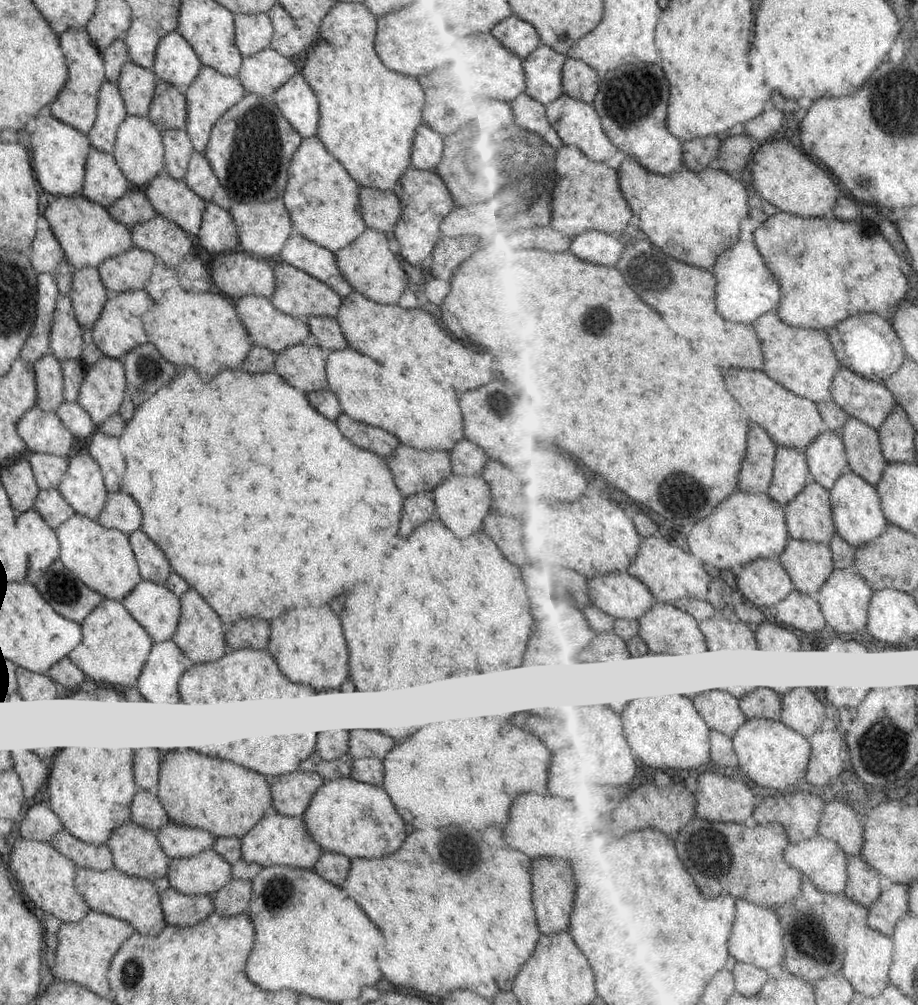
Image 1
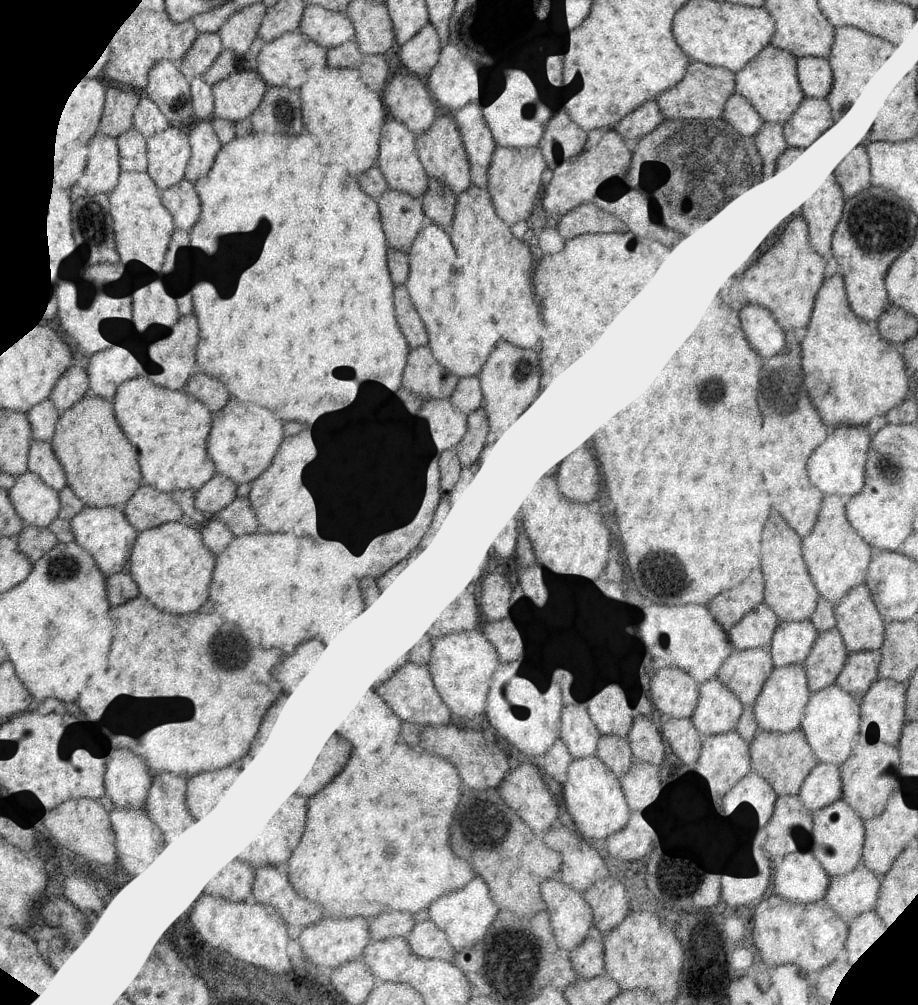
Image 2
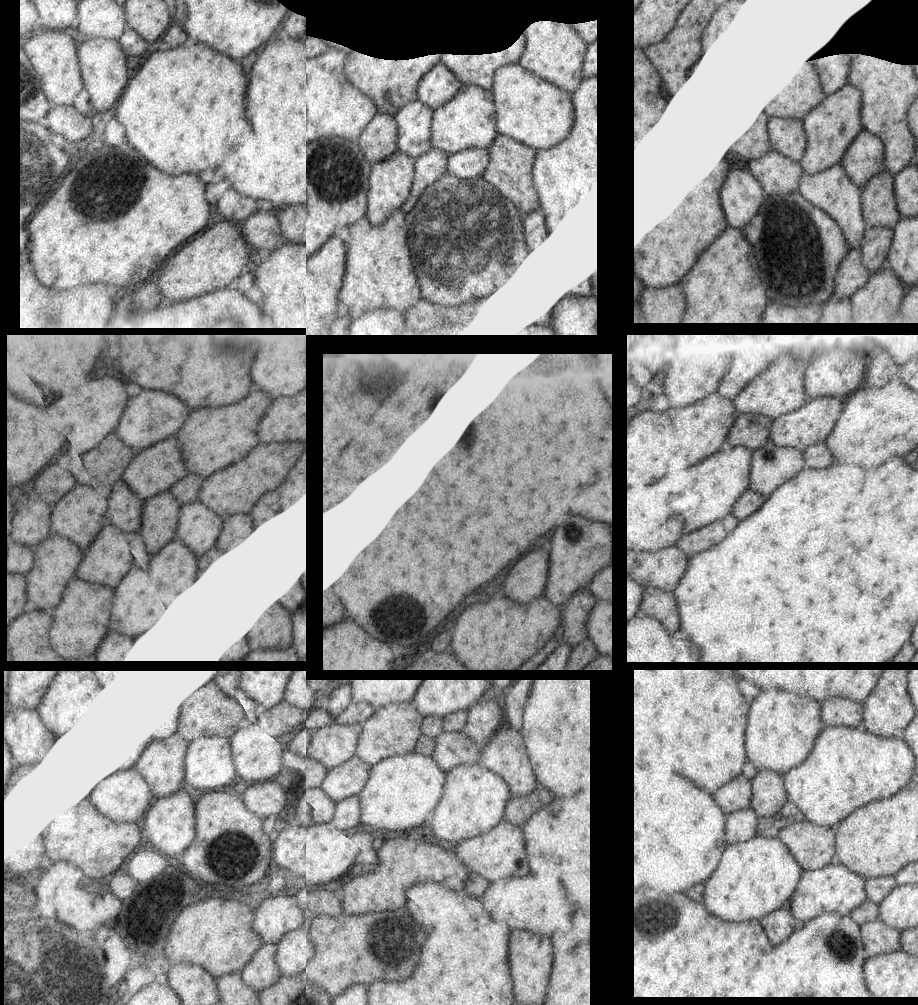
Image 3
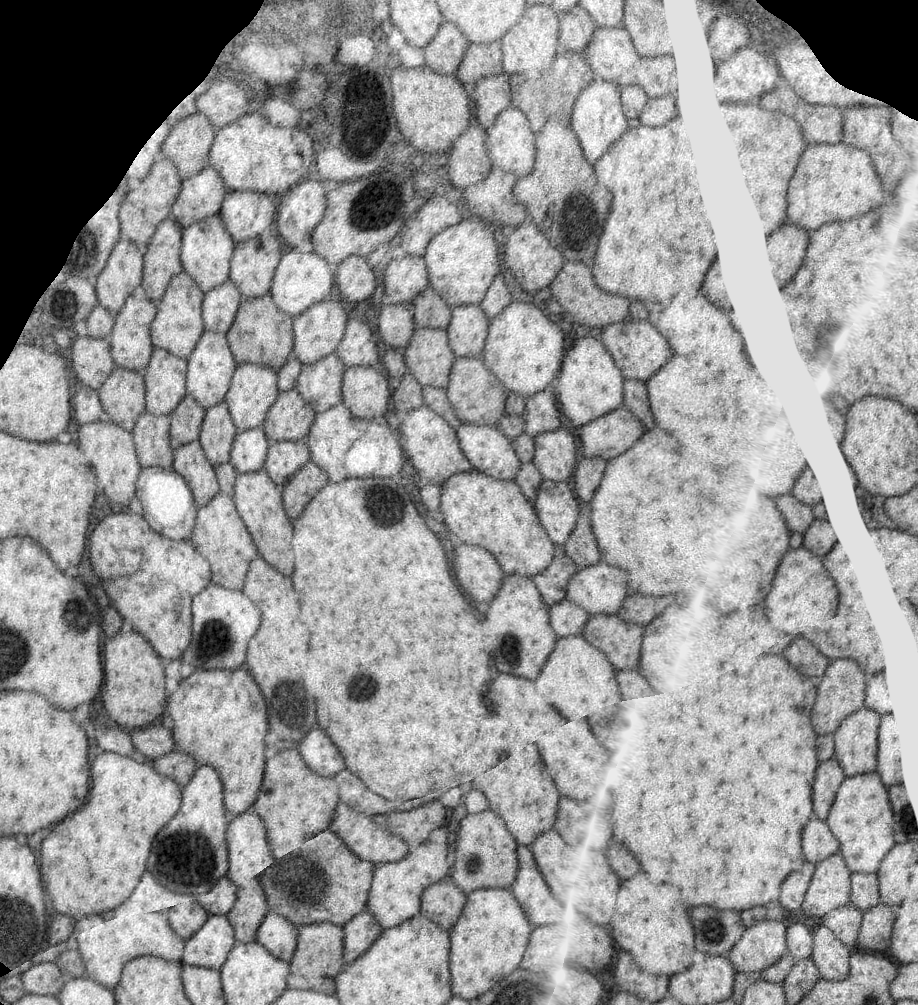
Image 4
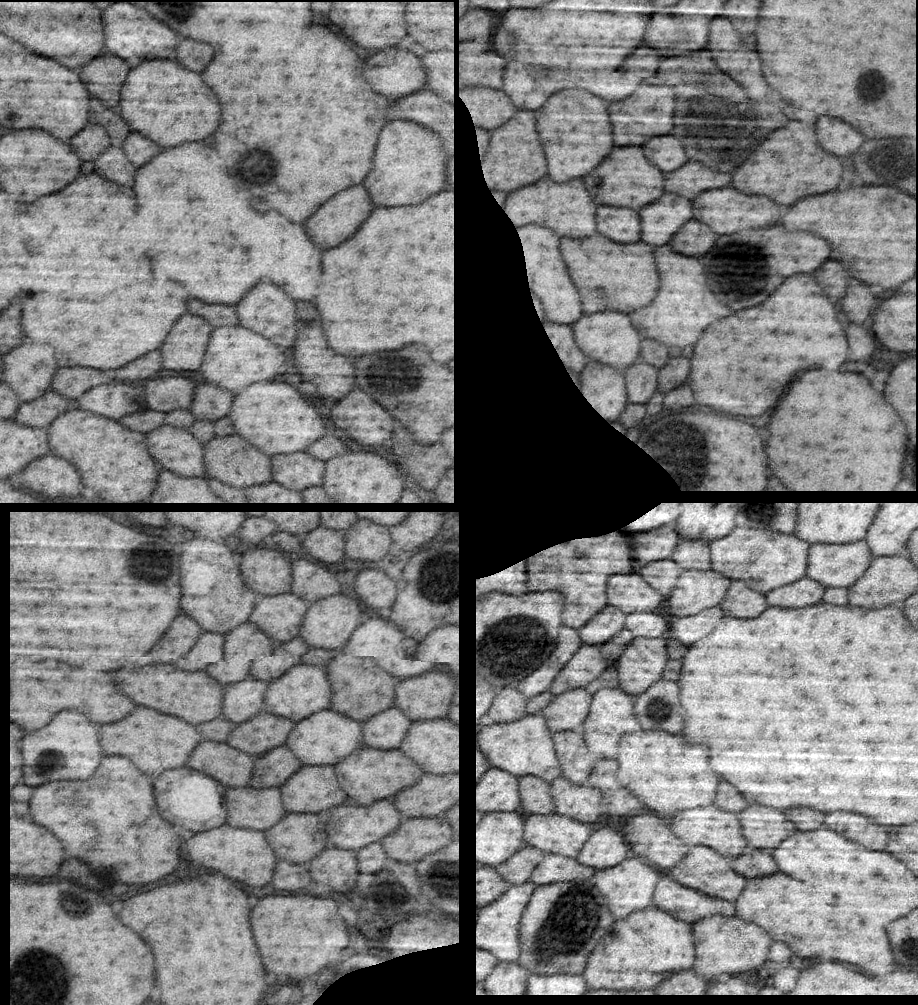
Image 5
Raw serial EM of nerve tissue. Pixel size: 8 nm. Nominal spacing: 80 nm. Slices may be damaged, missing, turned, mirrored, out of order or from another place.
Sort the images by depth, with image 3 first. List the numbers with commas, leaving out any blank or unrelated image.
3, 2, 1, 5, 4

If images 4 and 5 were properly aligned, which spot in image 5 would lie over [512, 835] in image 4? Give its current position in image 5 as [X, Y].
[745, 918]

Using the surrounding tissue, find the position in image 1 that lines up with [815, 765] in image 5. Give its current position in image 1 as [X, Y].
[291, 450]

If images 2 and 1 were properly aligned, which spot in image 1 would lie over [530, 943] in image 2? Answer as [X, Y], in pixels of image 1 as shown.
[809, 908]

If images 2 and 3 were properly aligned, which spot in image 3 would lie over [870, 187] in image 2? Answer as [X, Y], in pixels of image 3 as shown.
[361, 142]

